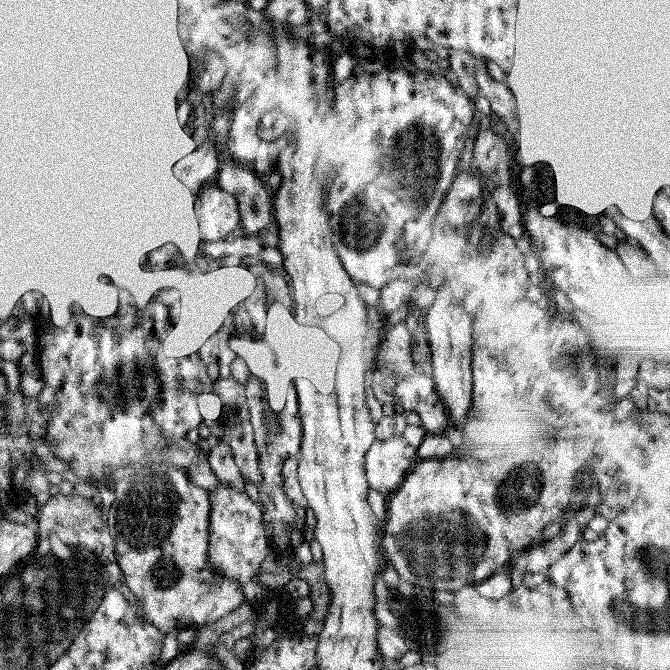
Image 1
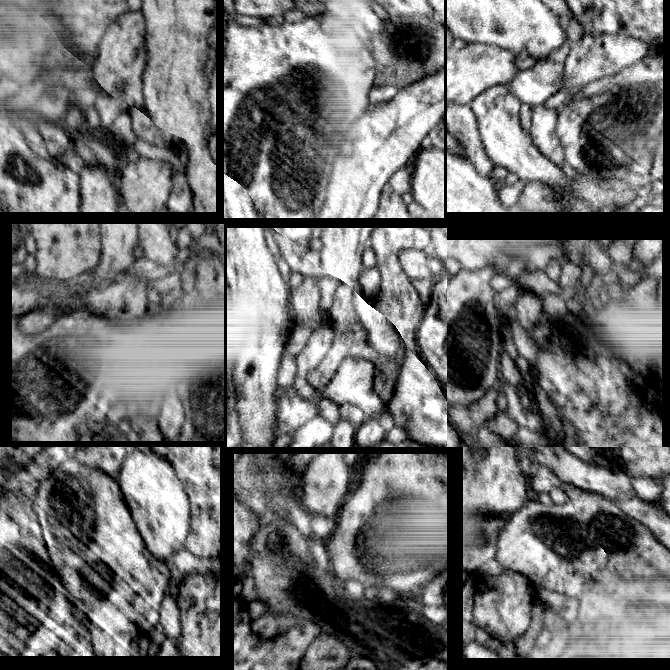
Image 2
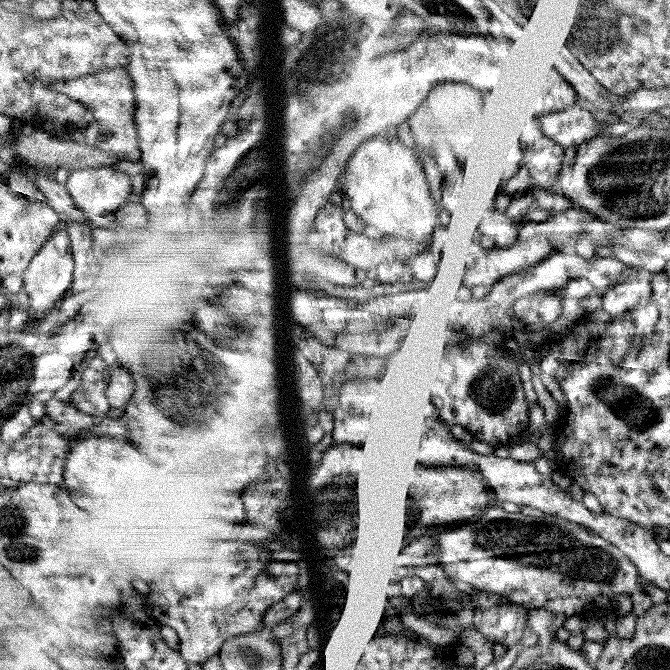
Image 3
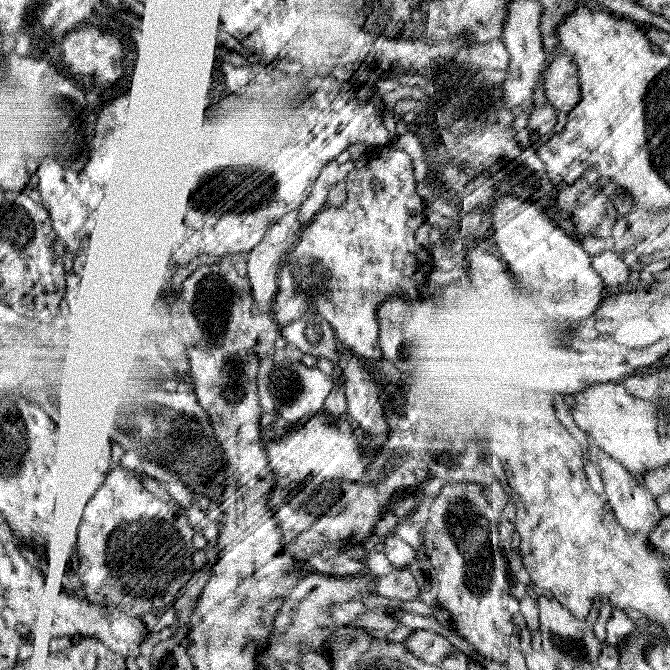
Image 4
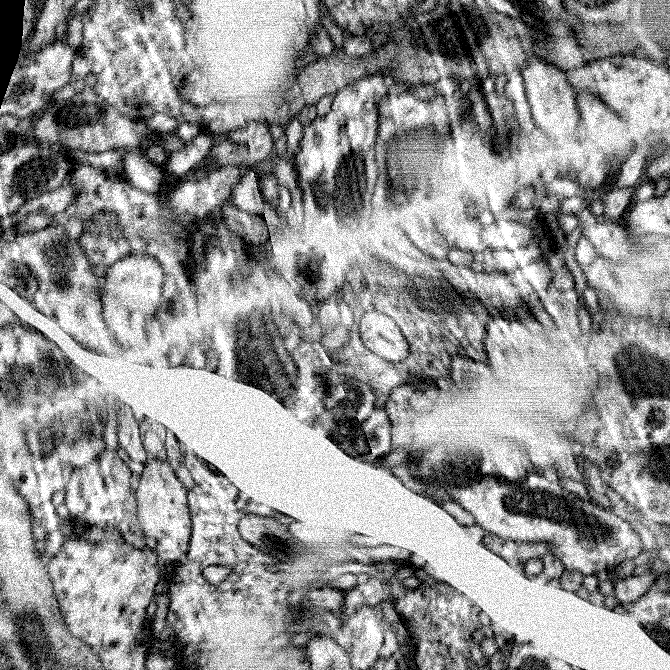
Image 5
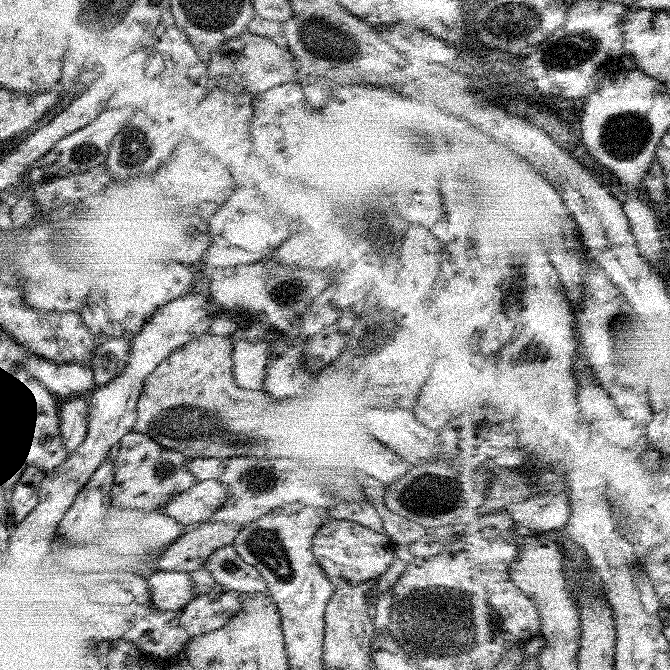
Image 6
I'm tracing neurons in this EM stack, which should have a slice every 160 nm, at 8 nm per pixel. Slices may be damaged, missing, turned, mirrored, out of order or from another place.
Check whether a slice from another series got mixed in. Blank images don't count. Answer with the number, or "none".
6

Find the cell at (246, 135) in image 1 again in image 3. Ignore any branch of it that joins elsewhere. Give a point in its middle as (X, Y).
(105, 93)

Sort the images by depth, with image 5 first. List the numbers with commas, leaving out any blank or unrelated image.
5, 3, 2, 1, 4

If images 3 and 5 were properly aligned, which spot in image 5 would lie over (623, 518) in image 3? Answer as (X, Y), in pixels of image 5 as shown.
(648, 498)

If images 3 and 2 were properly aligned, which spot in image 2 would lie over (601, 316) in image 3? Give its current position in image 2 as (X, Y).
(592, 309)

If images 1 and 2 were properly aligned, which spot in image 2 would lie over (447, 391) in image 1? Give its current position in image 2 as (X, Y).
(378, 367)

